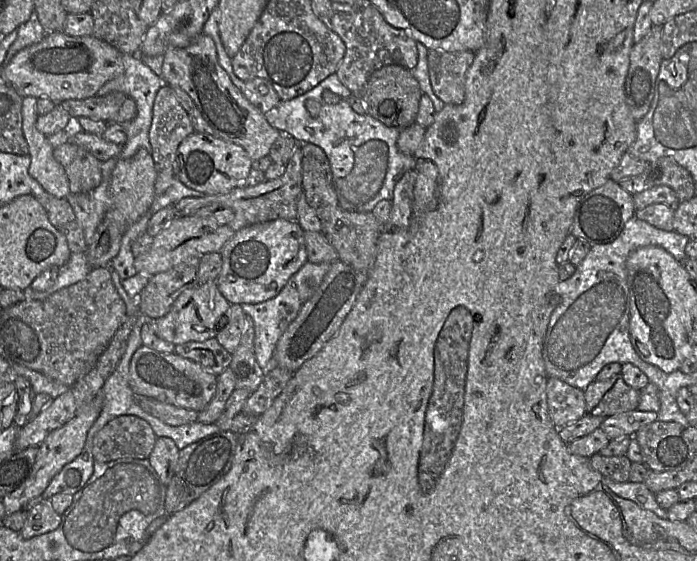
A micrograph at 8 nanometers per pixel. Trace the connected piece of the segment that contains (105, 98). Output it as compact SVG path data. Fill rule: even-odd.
M111 92L85 99L64 100L60 105L72 118L88 117L106 123L124 123L133 120L137 115L136 102L122 92Z

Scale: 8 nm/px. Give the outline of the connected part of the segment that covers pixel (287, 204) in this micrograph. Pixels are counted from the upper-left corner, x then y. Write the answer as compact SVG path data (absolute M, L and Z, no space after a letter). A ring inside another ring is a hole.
M298 143L290 160L285 165L285 172L281 177L265 180L256 186L239 186L224 194L186 197L176 202L173 207L177 215L180 216L193 214L200 208L212 203L223 204L234 212L234 219L227 225L234 231L238 231L248 226L277 219L297 221L297 203L302 192L302 149L301 144Z

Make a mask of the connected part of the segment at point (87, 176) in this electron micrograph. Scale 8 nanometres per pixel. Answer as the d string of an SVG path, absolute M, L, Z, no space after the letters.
M78 147L74 160L65 168L70 193L87 193L102 181L102 162L82 147Z

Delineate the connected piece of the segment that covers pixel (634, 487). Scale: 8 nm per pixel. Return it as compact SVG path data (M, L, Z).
M603 477L603 483L616 495L632 500L640 507L653 511L662 519L668 519L667 510L658 505L655 494L648 489L644 482L616 482L607 477Z

